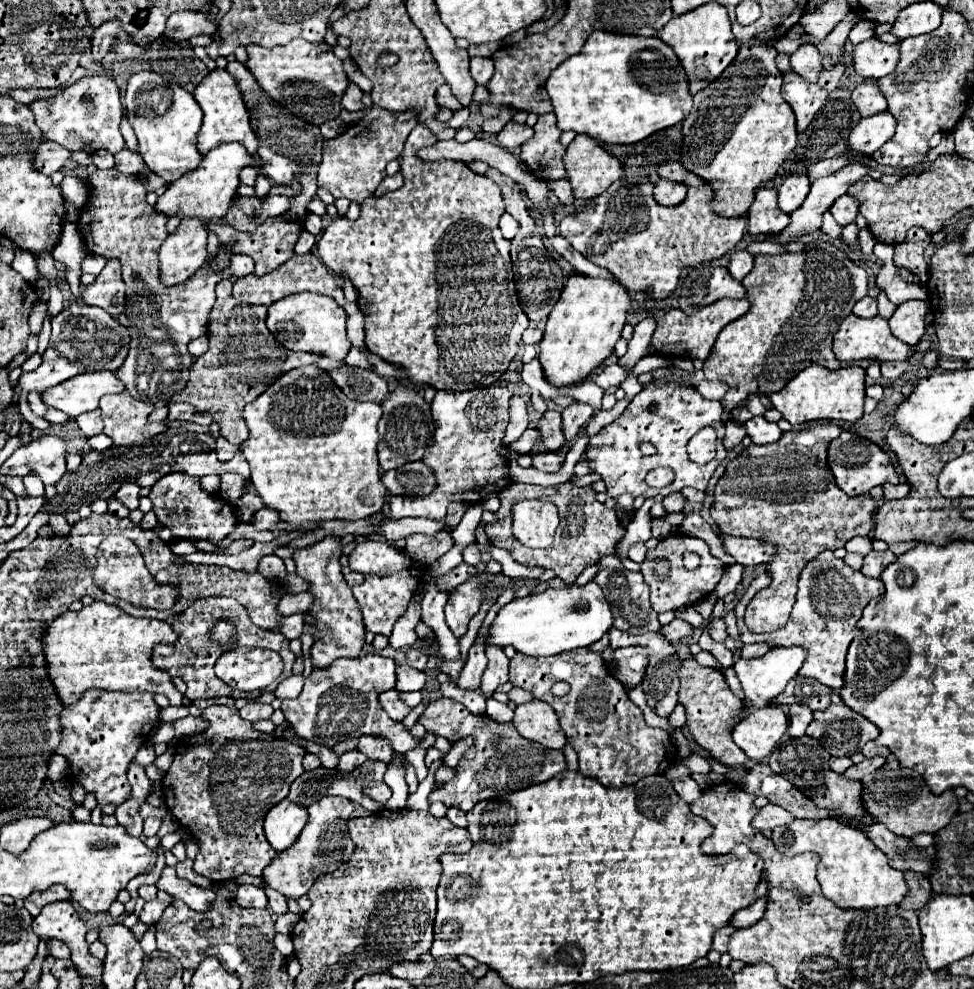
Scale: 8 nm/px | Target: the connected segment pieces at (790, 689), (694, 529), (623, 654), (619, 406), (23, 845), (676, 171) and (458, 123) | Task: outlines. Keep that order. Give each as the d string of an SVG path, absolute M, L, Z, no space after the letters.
M797 675L787 683L787 687L777 697L773 697L773 703L775 705L799 703L799 705L807 705L809 709L815 711L815 709L825 709L831 703L829 697L831 697L829 687L821 685L819 681Z
M697 513L685 515L685 521L683 521L683 525L681 525L679 529L681 529L681 533L685 533L685 535L693 535L693 537L703 539L703 541L709 545L711 553L713 553L715 557L719 557L725 565L733 565L733 563L735 563L733 557L729 557L729 553L725 553L725 549L721 549L721 539L713 533L713 529L709 527L709 523L707 523L701 515L697 515Z
M623 647L617 649L613 655L613 663L617 667L615 679L625 685L625 689L633 689L643 681L645 675L645 665L649 655L645 653L643 647Z
M623 397L623 399L619 399L617 403L615 403L615 407L613 409L609 409L609 411L597 411L591 419L589 419L589 423L587 423L587 427L585 427L585 433L587 433L587 437L593 437L593 435L597 435L607 423L611 423L613 419L617 419L623 411L625 411L625 407L629 405L629 399L627 397Z
M23 817L1 827L1 847L9 853L23 853L29 847L29 841L35 839L37 833L55 825L51 819L43 817Z
M675 161L673 163L665 163L665 165L659 165L657 167L657 173L663 179L675 181L675 183L683 183L687 187L701 187L701 185L705 185L697 175L689 173L681 163L675 163Z
M462 107L460 110L454 112L452 118L447 122L447 126L458 130L465 124L469 116L469 108Z

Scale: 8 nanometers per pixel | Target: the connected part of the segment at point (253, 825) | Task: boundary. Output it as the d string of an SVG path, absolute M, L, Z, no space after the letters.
M225 705L207 707L203 711L203 719L209 721L207 731L183 737L175 745L175 759L161 781L165 803L171 815L179 819L179 823L199 841L199 853L193 863L193 869L199 875L213 883L237 879L245 873L261 877L263 869L277 855L263 835L263 819L273 805L287 797L291 783L303 773L301 761L305 751L291 743L281 745L281 741L271 735L255 731L249 721L239 717L237 709L229 709Z

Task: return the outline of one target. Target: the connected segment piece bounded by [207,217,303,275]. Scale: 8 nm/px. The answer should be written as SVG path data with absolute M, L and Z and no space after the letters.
M267 217L255 231L251 233L239 233L235 231L227 221L211 221L207 223L207 231L215 233L219 237L219 243L223 247L229 247L231 253L243 253L243 255L249 255L253 261L255 261L255 271L253 275L263 275L263 273L269 273L273 269L277 269L281 263L289 261L289 257L295 255L293 247L303 231L303 227L297 223L297 221L291 221L291 219L285 219L285 217Z

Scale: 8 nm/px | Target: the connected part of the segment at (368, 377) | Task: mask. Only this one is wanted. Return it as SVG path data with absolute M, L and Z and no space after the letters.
M341 363L339 367L327 371L333 377L333 383L355 401L375 401L381 403L387 397L387 383L373 371L351 367Z

